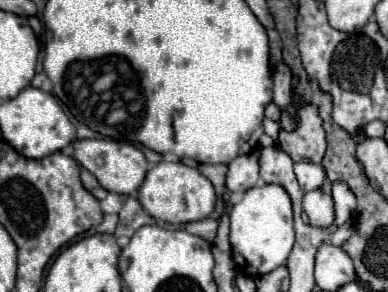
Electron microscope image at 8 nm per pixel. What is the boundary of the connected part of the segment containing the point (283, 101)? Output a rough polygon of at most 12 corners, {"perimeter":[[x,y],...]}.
{"perimeter":[[279,61],[273,75],[273,101],[281,107],[281,125],[293,131],[289,105],[291,71]]}

